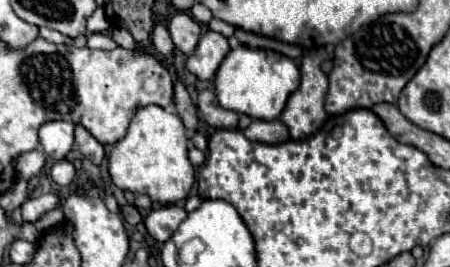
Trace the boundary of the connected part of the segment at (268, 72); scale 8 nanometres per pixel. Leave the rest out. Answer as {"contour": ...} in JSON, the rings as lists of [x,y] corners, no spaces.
{"contour":[[[238,45],[226,55],[214,77],[216,95],[222,107],[262,121],[274,121],[280,117],[286,99],[298,89],[298,83],[300,71],[292,59],[272,51],[248,49],[244,45]]]}

